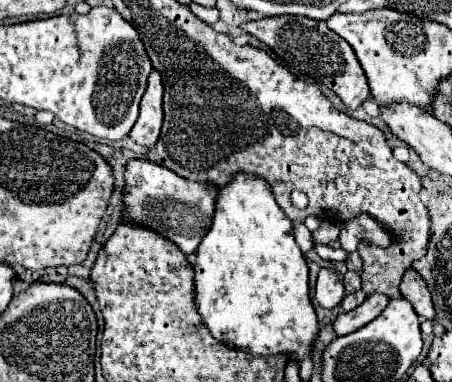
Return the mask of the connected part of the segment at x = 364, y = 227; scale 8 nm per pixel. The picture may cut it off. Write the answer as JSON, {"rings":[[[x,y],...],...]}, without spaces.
{"rings":[[[358,214],[356,218],[352,218],[352,222],[342,222],[338,240],[346,252],[356,252],[362,242],[376,246],[390,246],[392,232],[380,226],[380,222],[376,222],[372,216]]]}

